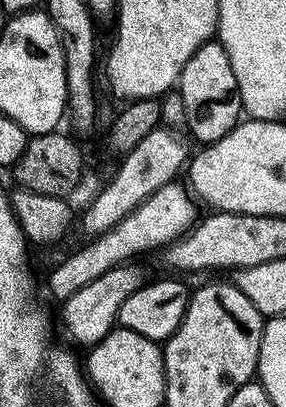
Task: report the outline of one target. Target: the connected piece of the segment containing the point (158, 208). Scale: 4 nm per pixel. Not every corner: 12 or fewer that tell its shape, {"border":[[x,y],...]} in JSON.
{"border":[[189,189],[158,190],[93,248],[68,256],[48,288],[57,302],[159,253],[198,222]]}

